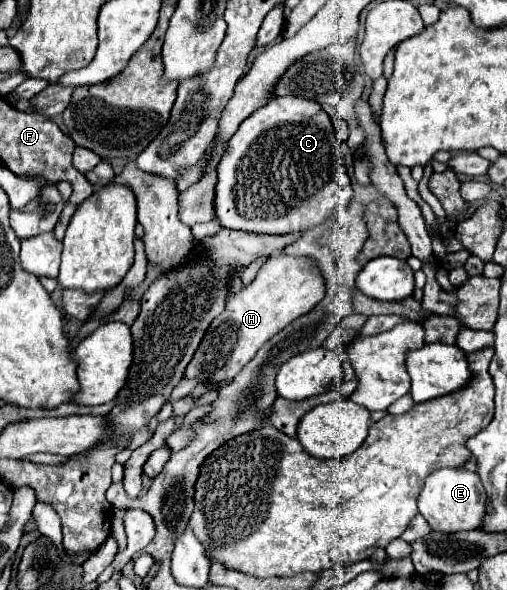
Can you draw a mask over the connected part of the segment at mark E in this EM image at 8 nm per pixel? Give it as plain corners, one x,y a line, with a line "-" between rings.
440,468
426,478
424,490
418,496
418,510
428,520
432,530
476,530
482,526
482,518
486,514
486,494
482,490
482,480
478,474
468,472
466,468

